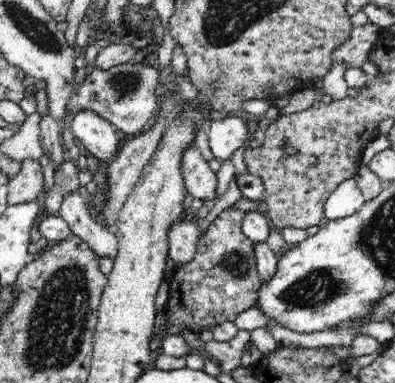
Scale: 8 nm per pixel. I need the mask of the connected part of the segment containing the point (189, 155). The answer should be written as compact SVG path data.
M195 143L187 146L182 159L182 175L188 194L200 198L205 202L215 197L217 175L210 166Z

